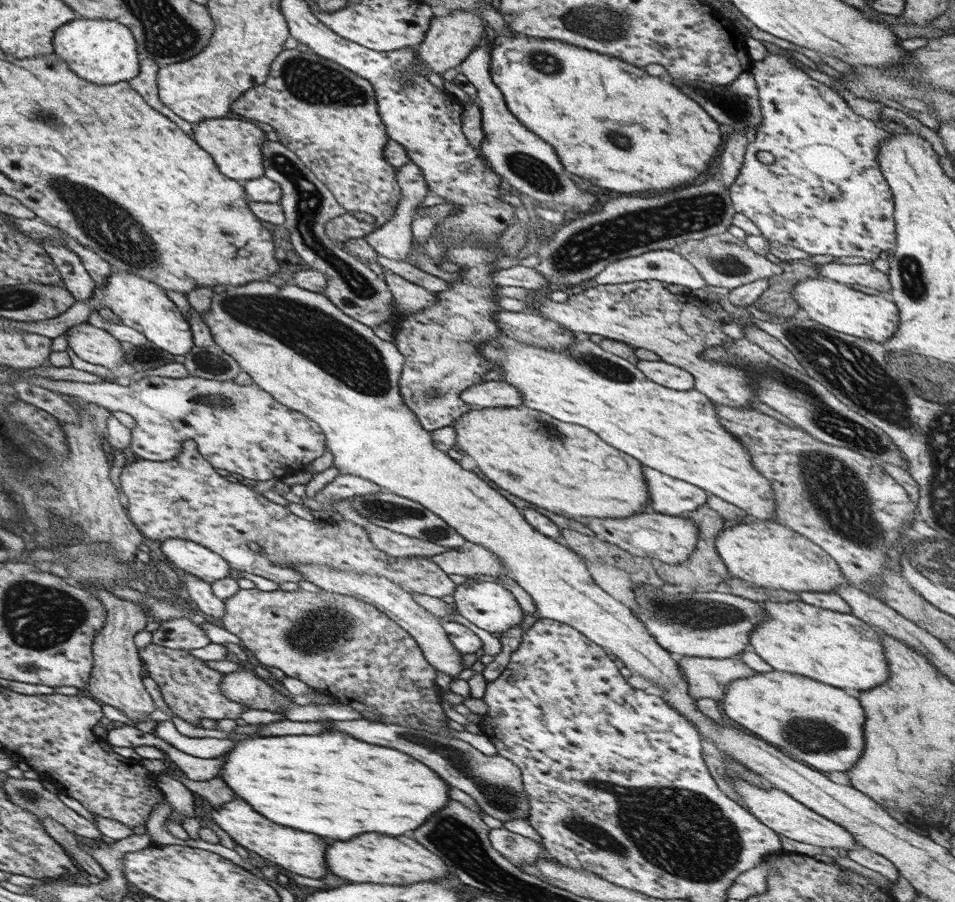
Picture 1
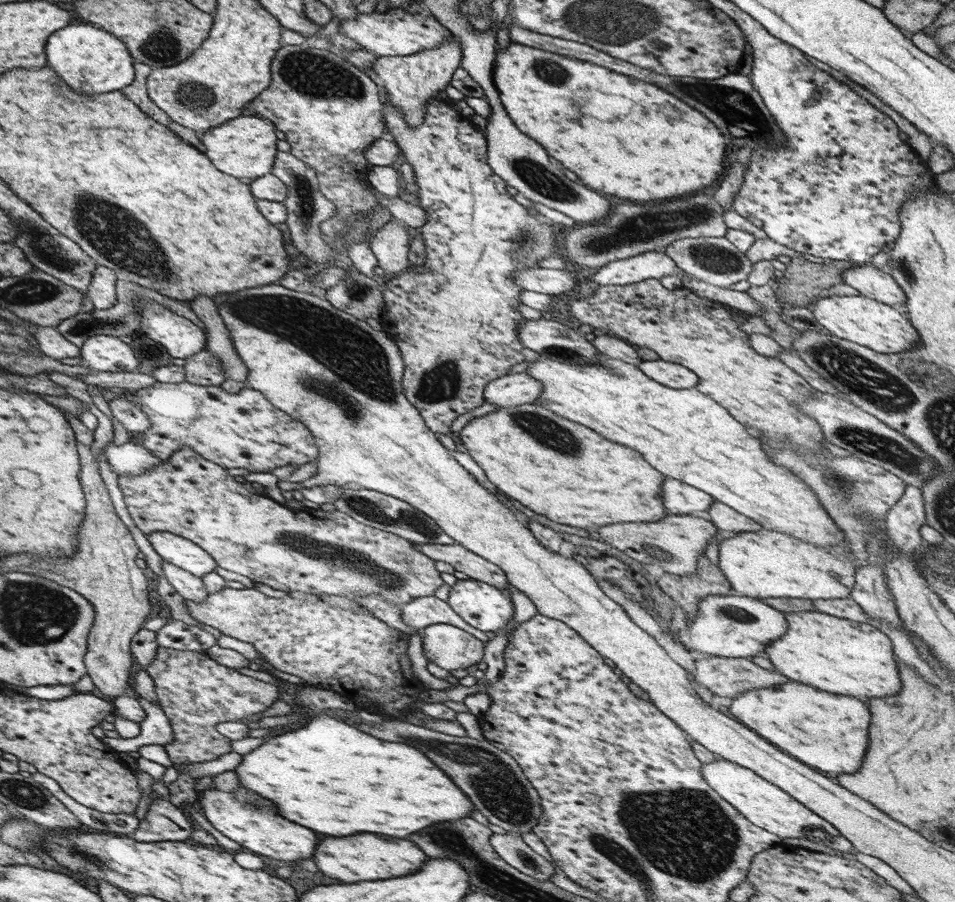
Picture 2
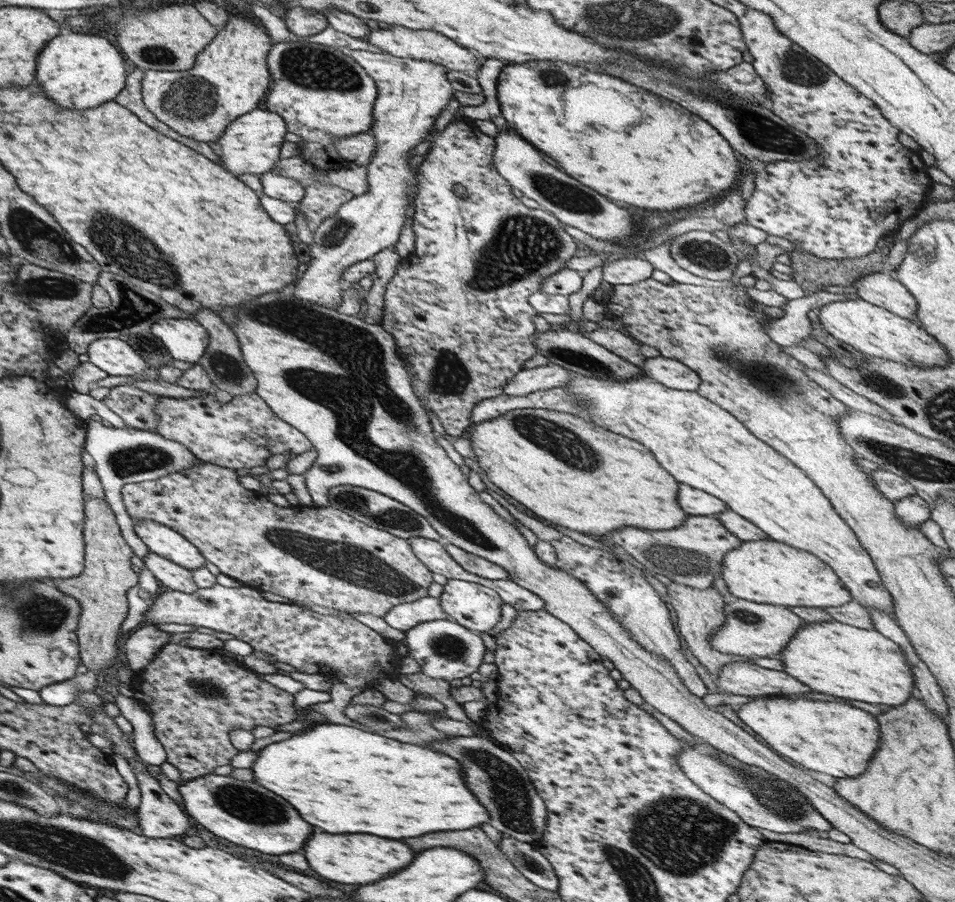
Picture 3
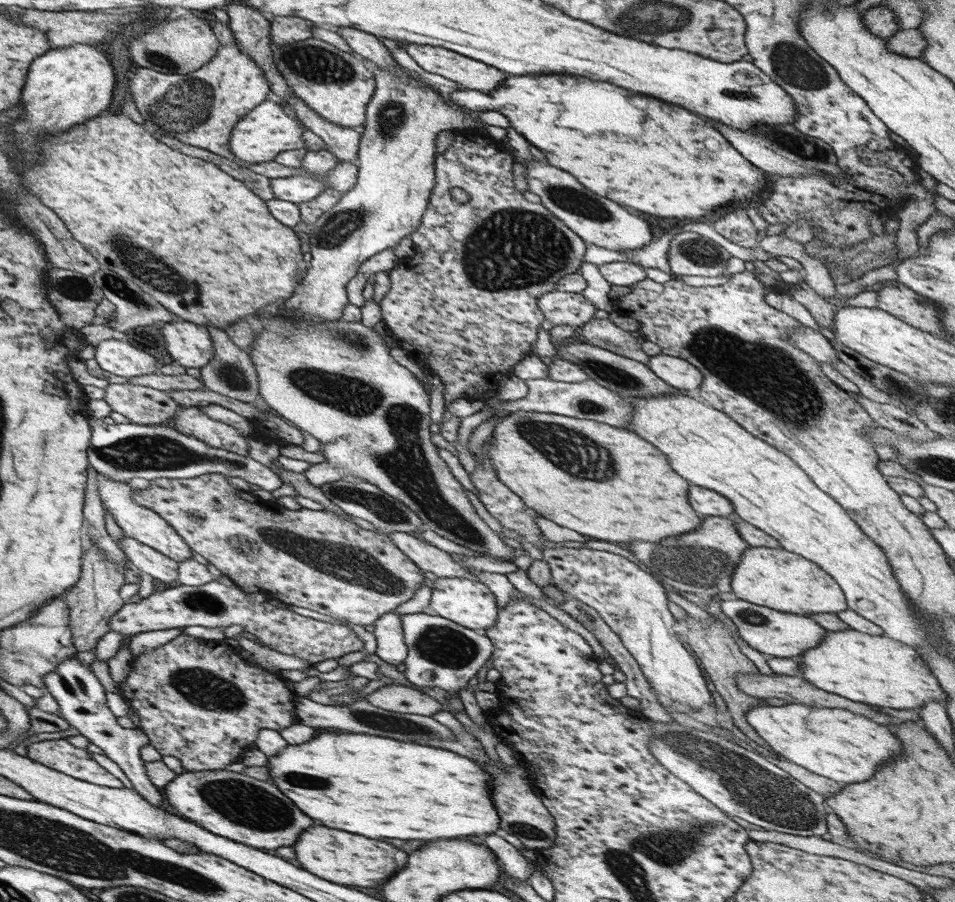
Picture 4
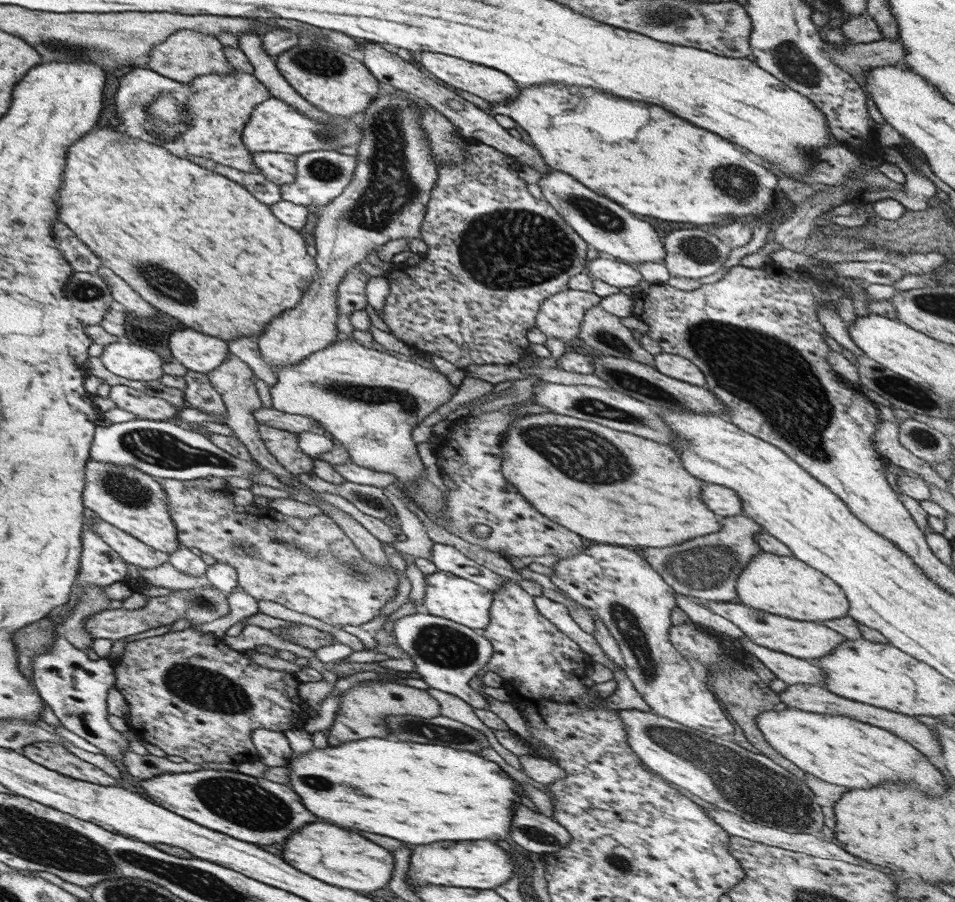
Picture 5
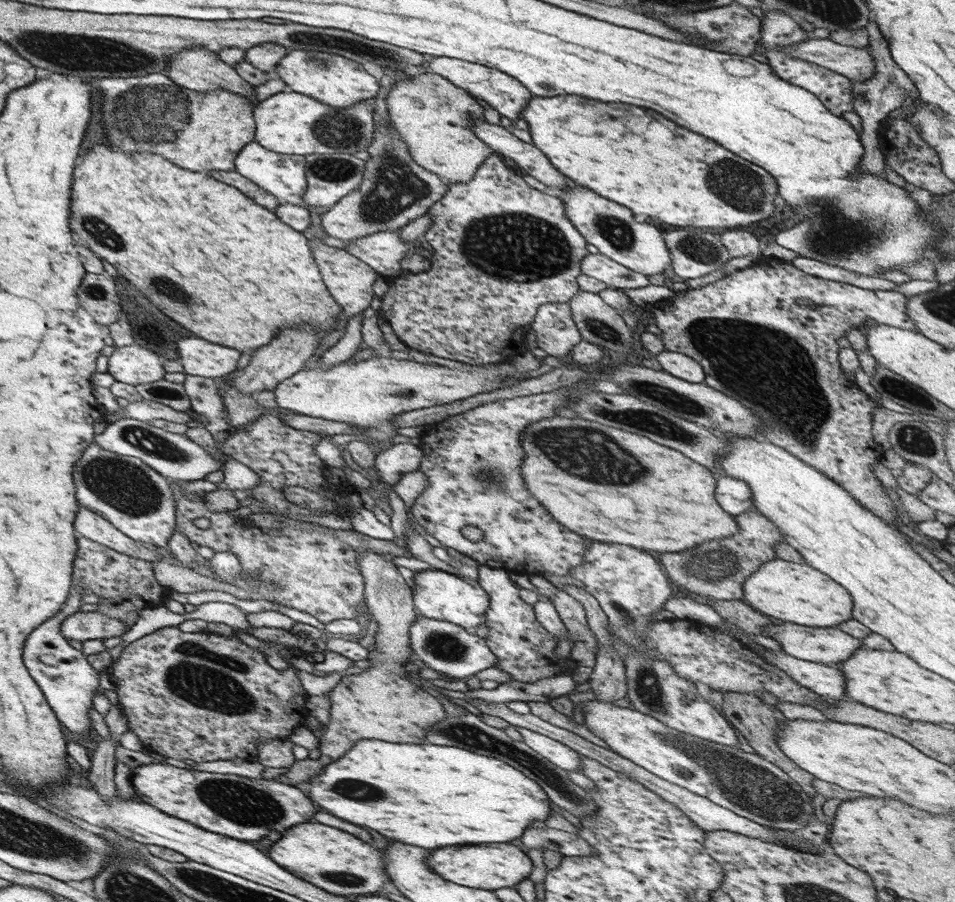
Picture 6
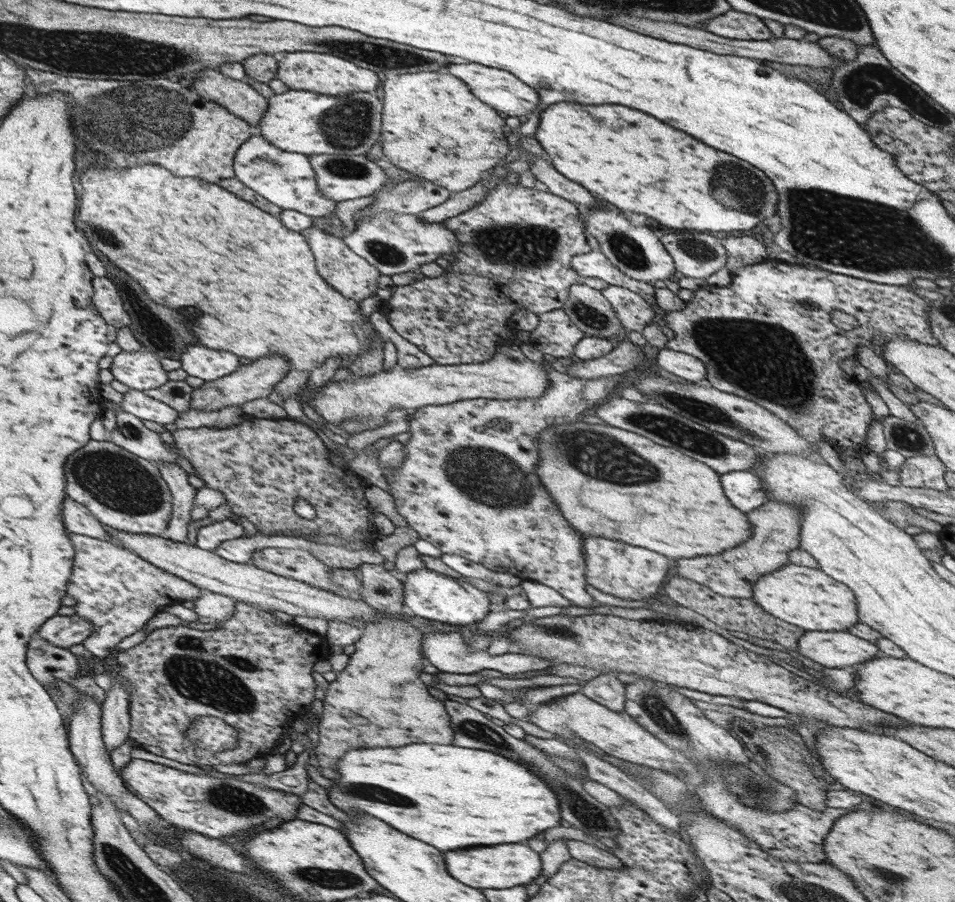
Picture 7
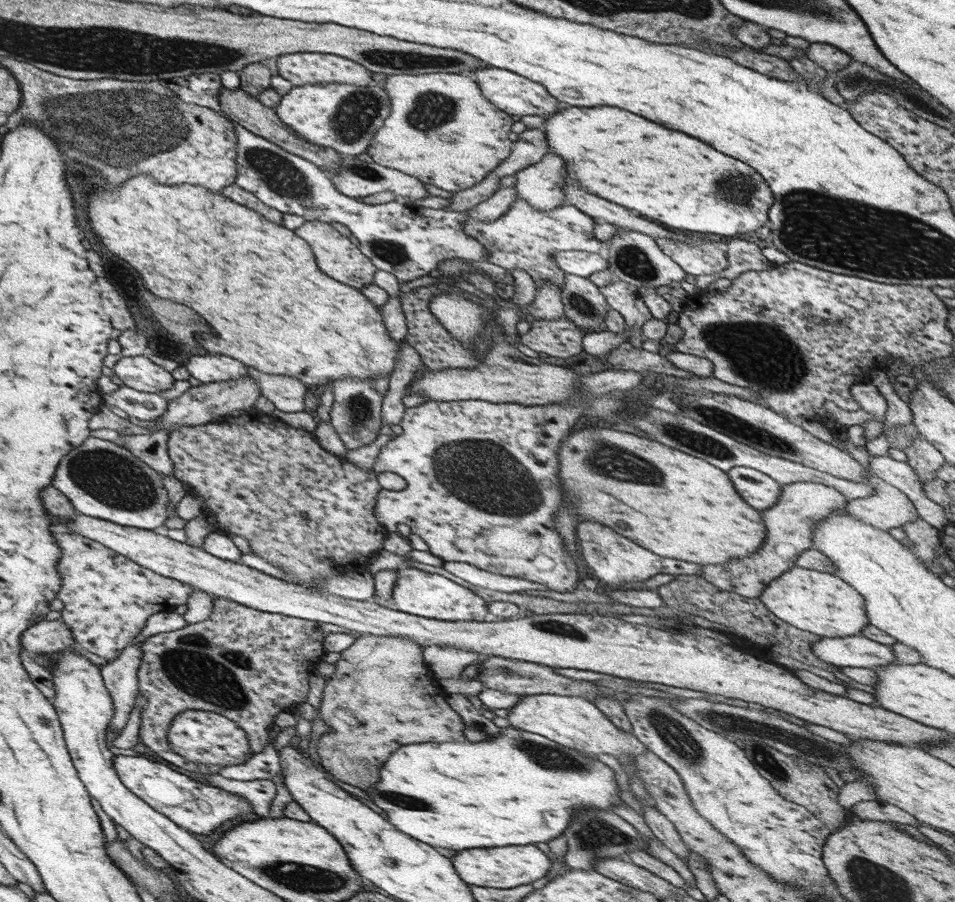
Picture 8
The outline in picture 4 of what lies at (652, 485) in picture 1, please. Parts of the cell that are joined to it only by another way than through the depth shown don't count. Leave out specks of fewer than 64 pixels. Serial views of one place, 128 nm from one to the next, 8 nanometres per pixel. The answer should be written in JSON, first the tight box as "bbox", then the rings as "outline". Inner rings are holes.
{"bbox":[689,486,734,517],"outline":[[[689,486],[689,504],[693,510],[701,516],[727,517],[734,512],[733,505],[718,492],[699,488],[699,486]]]}

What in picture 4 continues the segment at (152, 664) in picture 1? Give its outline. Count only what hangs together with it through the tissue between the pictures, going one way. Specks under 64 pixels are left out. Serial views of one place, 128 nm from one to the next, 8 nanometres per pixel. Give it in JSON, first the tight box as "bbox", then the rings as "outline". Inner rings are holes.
{"bbox":[118,633,296,772],"outline":[[[180,633],[173,640],[153,647],[150,651],[143,651],[132,657],[132,667],[129,669],[127,676],[123,682],[118,683],[118,692],[124,698],[128,706],[134,709],[134,713],[138,716],[138,728],[147,737],[152,750],[157,751],[162,756],[174,756],[179,760],[183,770],[189,772],[199,772],[202,770],[223,770],[227,764],[236,762],[244,751],[253,747],[254,737],[258,730],[268,728],[269,730],[280,731],[287,728],[296,721],[294,713],[295,694],[293,694],[286,685],[286,682],[280,675],[262,669],[245,659],[241,659],[237,650],[229,647],[223,642],[205,641],[191,637],[185,633]]]}

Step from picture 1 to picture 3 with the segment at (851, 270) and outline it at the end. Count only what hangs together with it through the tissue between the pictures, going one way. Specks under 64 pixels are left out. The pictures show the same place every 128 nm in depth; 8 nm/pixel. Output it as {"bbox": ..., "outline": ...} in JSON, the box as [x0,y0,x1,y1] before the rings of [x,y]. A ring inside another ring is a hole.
{"bbox":[853,272,916,321],"outline":[[[877,272],[861,276],[853,284],[857,298],[879,306],[907,321],[916,321],[916,300],[897,280]]]}

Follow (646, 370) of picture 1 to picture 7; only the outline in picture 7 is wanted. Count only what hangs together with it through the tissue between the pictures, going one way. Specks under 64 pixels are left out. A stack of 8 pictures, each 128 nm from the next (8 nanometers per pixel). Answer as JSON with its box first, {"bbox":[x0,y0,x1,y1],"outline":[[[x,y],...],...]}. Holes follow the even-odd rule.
{"bbox":[655,349,706,383],"outline":[[[661,349],[655,360],[659,369],[666,370],[690,383],[702,382],[706,378],[705,366],[697,358]]]}

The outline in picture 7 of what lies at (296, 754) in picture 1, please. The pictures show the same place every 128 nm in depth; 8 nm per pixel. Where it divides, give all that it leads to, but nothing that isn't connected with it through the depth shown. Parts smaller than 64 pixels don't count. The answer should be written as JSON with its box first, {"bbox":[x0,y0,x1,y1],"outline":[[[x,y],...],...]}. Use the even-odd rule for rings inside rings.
{"bbox":[327,744,559,852],"outline":[[[407,744],[407,746],[401,746],[401,748],[357,748],[348,750],[339,760],[339,764],[336,764],[336,774],[339,774],[339,790],[337,790],[337,780],[335,780],[335,786],[327,792],[329,794],[329,800],[331,804],[339,806],[343,812],[349,812],[351,814],[351,808],[353,812],[365,812],[365,814],[373,814],[375,818],[383,820],[385,824],[389,824],[391,828],[411,836],[411,838],[417,838],[425,844],[431,844],[433,848],[441,850],[441,852],[447,852],[447,850],[455,850],[455,848],[467,848],[467,846],[493,846],[493,844],[513,844],[513,842],[523,842],[527,838],[533,838],[535,834],[547,830],[547,828],[555,828],[559,826],[559,802],[553,794],[553,790],[541,782],[539,776],[535,776],[533,772],[529,772],[529,768],[525,764],[517,764],[513,760],[507,760],[509,764],[503,764],[501,762],[501,756],[499,754],[493,754],[493,752],[485,752],[485,750],[473,750],[473,748],[459,748],[459,746],[435,746],[435,744]]]}

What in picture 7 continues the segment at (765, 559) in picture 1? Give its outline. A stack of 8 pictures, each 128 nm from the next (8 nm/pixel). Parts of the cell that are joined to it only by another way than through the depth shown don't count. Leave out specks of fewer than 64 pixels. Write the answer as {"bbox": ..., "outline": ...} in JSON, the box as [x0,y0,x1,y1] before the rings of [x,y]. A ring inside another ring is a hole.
{"bbox":[751,563,857,631],"outline":[[[787,563],[760,576],[752,586],[751,598],[764,612],[805,630],[847,631],[857,622],[856,600],[850,588],[818,568]]]}

